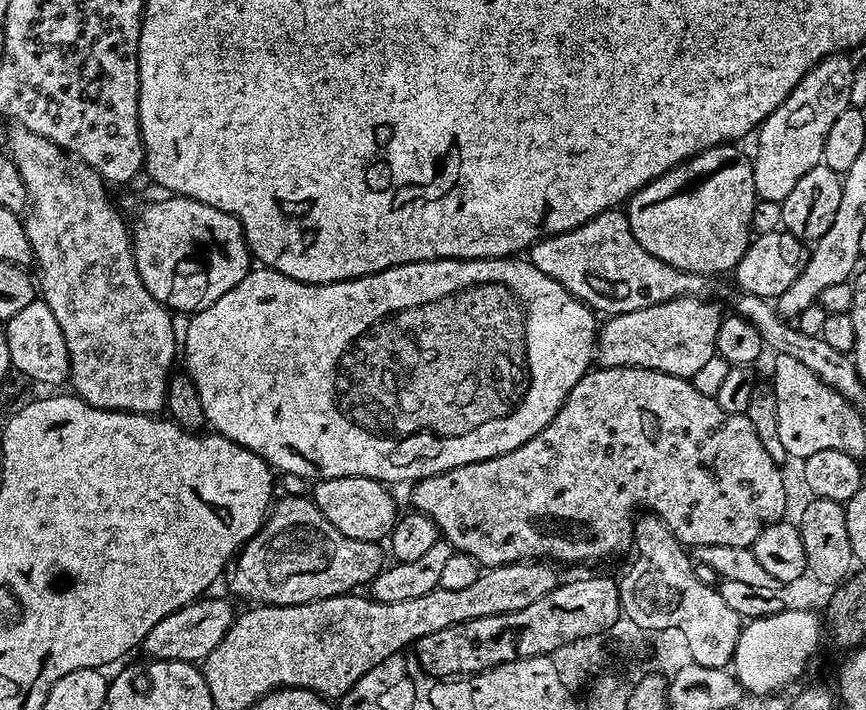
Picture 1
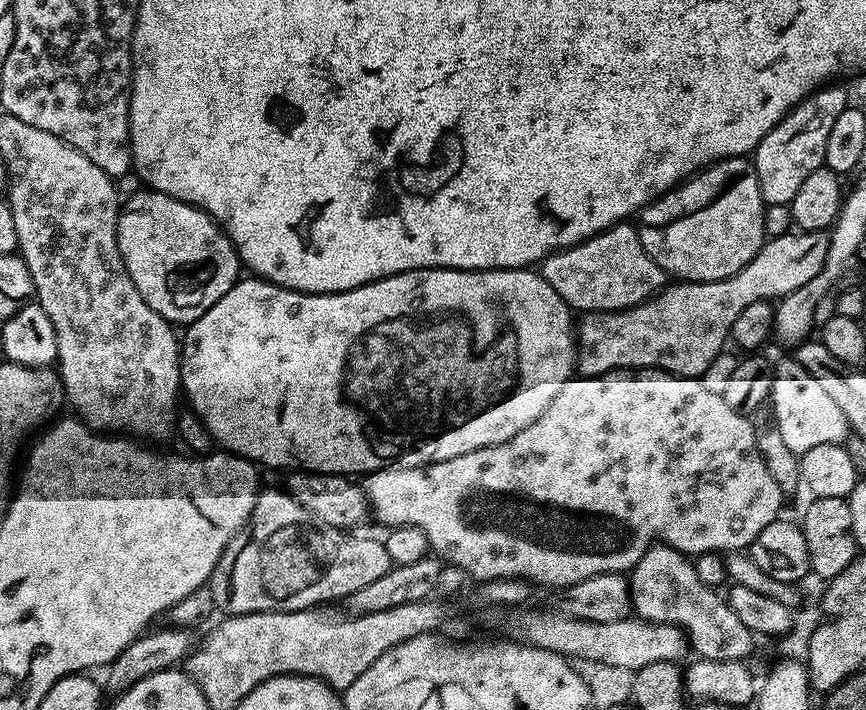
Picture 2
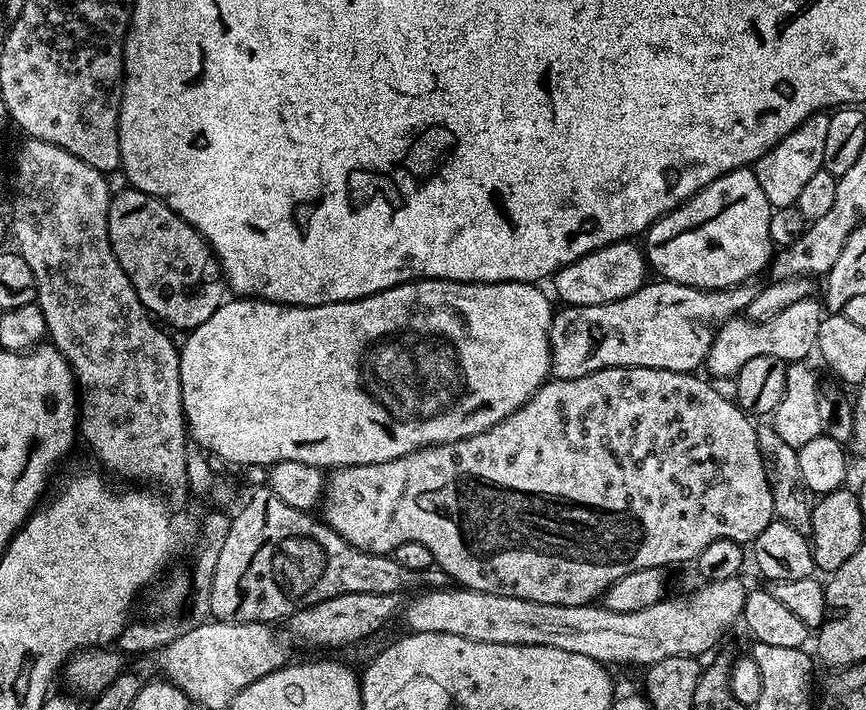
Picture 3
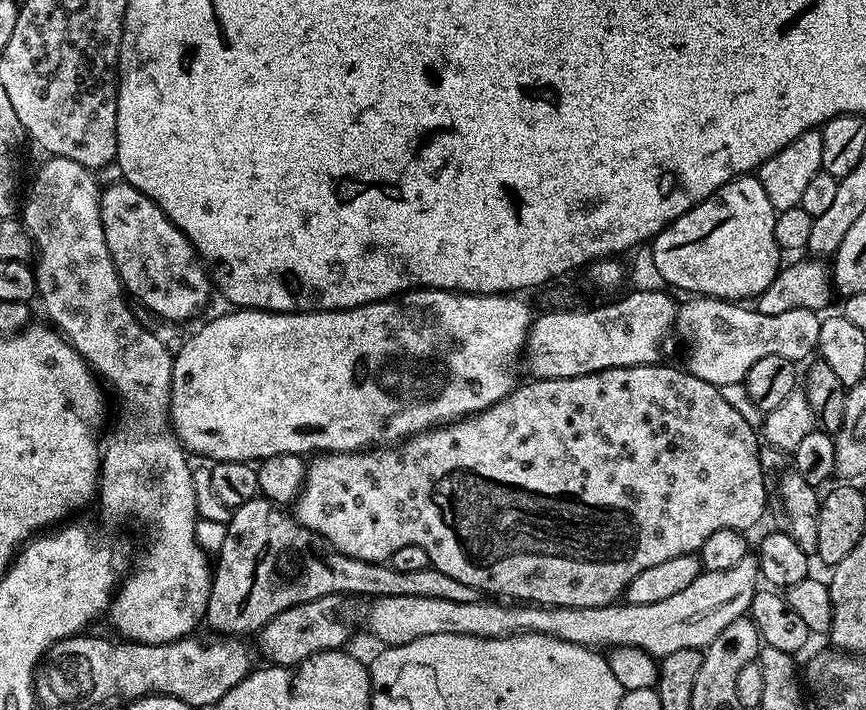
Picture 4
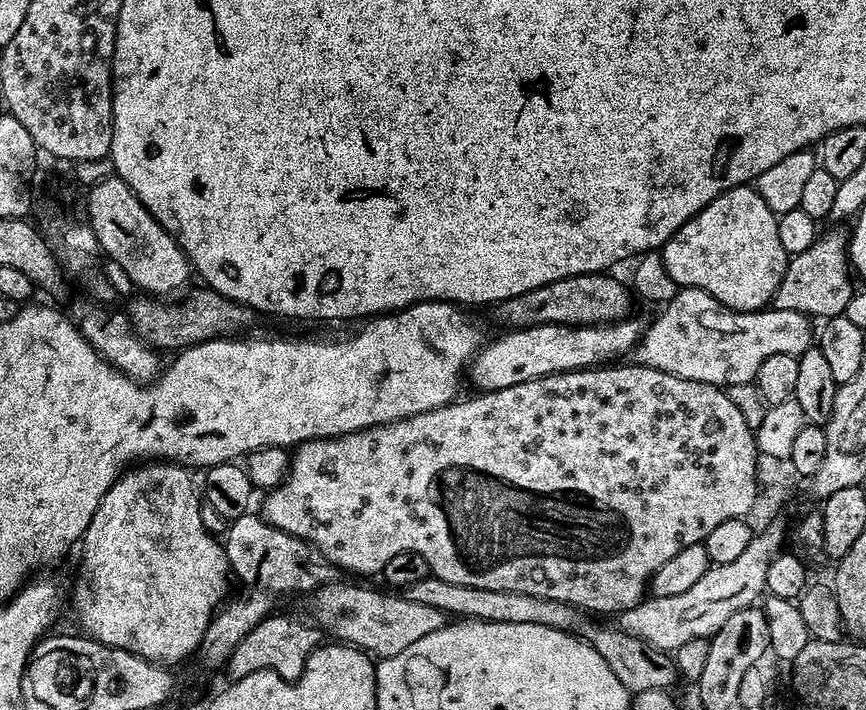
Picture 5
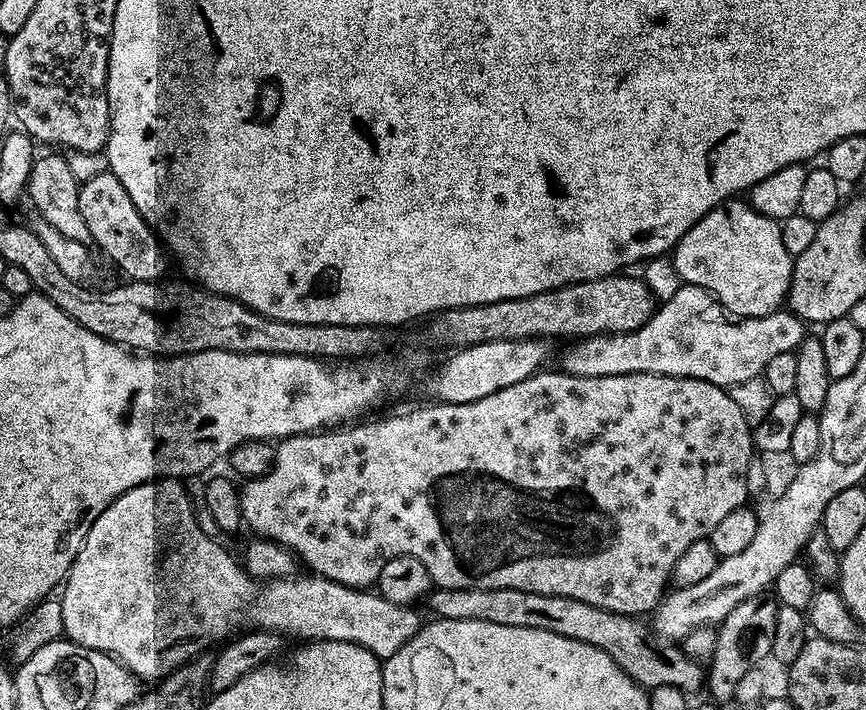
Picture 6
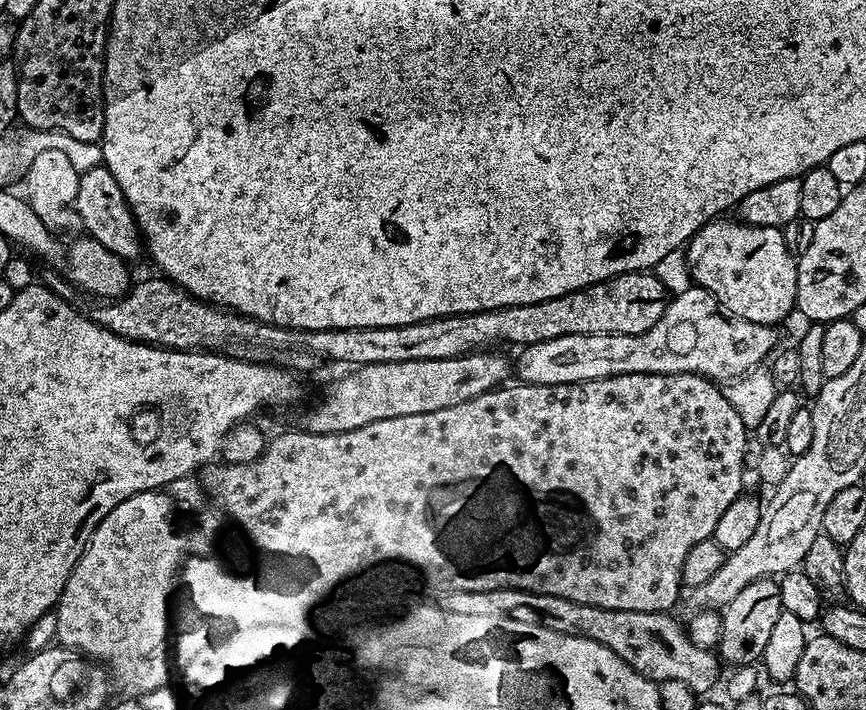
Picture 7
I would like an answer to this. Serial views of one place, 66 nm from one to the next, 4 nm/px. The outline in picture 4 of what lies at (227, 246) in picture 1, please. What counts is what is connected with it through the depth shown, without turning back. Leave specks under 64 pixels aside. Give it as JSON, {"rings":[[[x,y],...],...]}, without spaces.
{"rings":[[[126,182],[107,185],[100,193],[100,217],[102,230],[106,234],[106,246],[114,258],[114,266],[124,284],[124,291],[133,301],[141,300],[154,315],[164,320],[188,320],[203,310],[208,295],[214,292],[209,269],[188,236],[178,230],[170,218],[166,218],[164,211],[150,197]]]}

